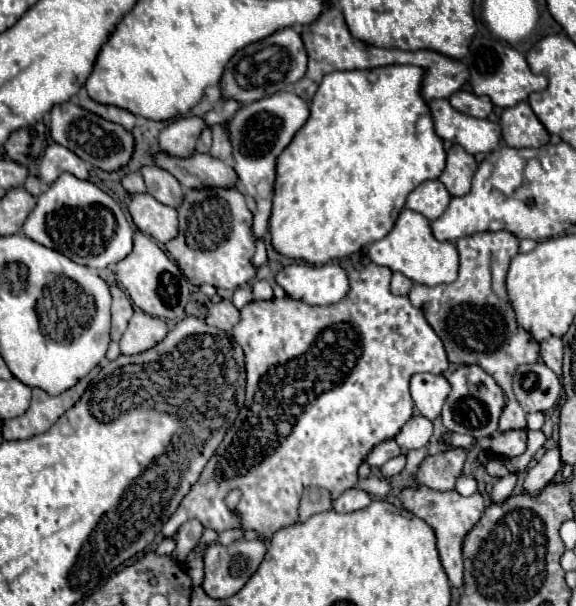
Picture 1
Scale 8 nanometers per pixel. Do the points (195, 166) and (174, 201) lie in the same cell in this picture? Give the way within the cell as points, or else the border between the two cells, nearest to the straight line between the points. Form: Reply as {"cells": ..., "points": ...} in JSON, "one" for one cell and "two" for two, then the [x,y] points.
{"cells":"two","points":[[155,164],[174,175],[186,191]]}

